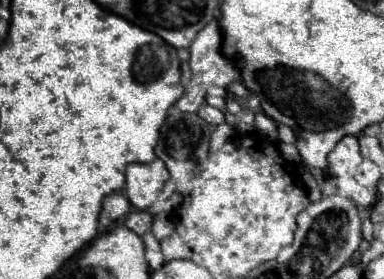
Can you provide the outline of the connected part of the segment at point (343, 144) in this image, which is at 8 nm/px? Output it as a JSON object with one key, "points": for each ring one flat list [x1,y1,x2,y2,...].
{"points":[[347,134,327,156,327,172,331,176,339,174,349,174,363,162,363,156,359,154,359,144,357,136]]}

